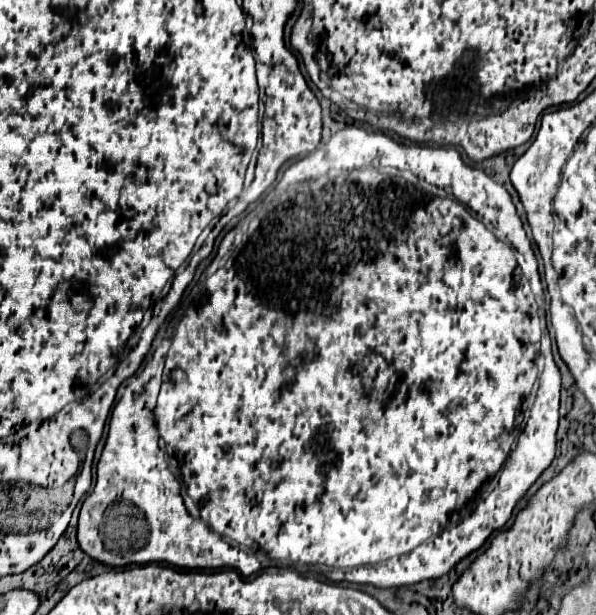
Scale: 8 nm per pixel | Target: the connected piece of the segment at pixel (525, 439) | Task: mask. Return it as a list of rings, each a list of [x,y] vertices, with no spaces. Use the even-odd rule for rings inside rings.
[[[322,113],[322,136],[319,147],[313,153],[300,157],[299,161],[291,163],[285,169],[281,181],[279,179],[276,181],[275,189],[271,189],[253,211],[253,221],[249,223],[249,229],[245,231],[241,243],[233,245],[235,236],[240,230],[239,225],[223,238],[216,256],[202,275],[203,282],[209,278],[205,283],[205,293],[195,305],[191,305],[185,311],[173,333],[171,347],[165,359],[163,383],[155,407],[157,427],[153,423],[153,411],[149,411],[145,404],[147,381],[150,382],[152,379],[155,368],[145,366],[141,375],[135,375],[127,383],[123,397],[119,399],[119,403],[111,413],[107,441],[101,459],[97,463],[95,489],[89,493],[89,497],[85,497],[79,513],[77,543],[79,549],[87,553],[91,559],[107,567],[147,565],[153,561],[169,563],[181,569],[229,567],[245,577],[257,573],[257,569],[265,569],[273,565],[279,567],[281,563],[287,563],[289,567],[295,567],[299,571],[307,569],[307,571],[321,573],[335,583],[347,581],[347,583],[373,585],[383,589],[415,585],[423,581],[423,579],[413,579],[415,575],[425,573],[425,579],[439,579],[441,575],[447,575],[461,559],[481,549],[493,531],[505,527],[517,503],[525,497],[525,493],[539,479],[539,475],[551,465],[555,457],[557,427],[560,419],[561,373],[551,355],[551,341],[547,339],[547,331],[543,331],[541,327],[545,321],[541,321],[539,311],[543,311],[545,299],[537,273],[537,261],[531,243],[523,231],[523,223],[517,215],[517,209],[511,201],[511,195],[485,171],[465,165],[461,155],[453,147],[415,143],[393,131],[375,129],[366,121],[350,119],[346,124],[347,129],[339,121],[334,120],[332,114]],[[535,359],[539,363],[540,385],[535,403],[531,407],[531,415],[525,423],[525,429],[521,429],[525,415],[529,411],[529,395],[533,383],[537,381]],[[159,435],[165,441],[165,453],[159,449]],[[175,477],[183,483],[187,495],[199,507],[201,519],[213,529],[209,529],[200,518],[193,518],[185,509],[183,499],[179,495],[179,481]],[[295,519],[303,519],[303,527],[295,527]]]

